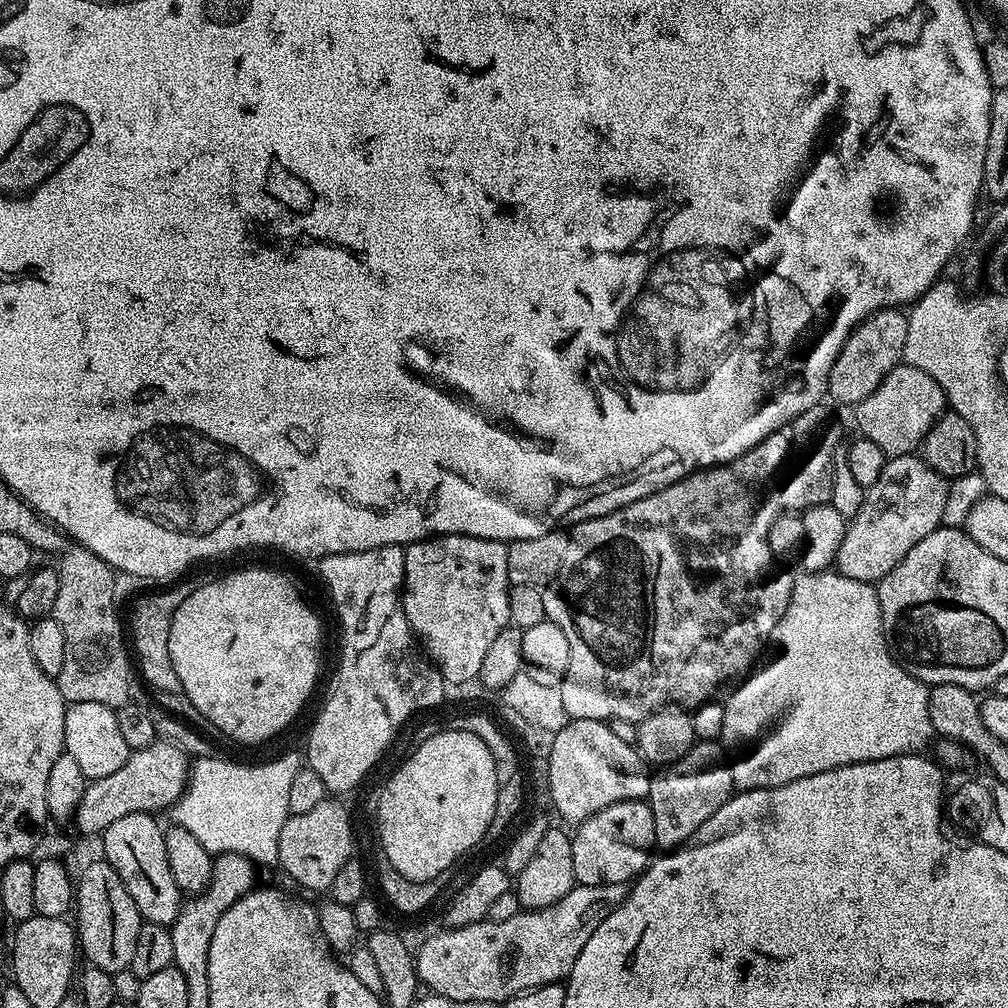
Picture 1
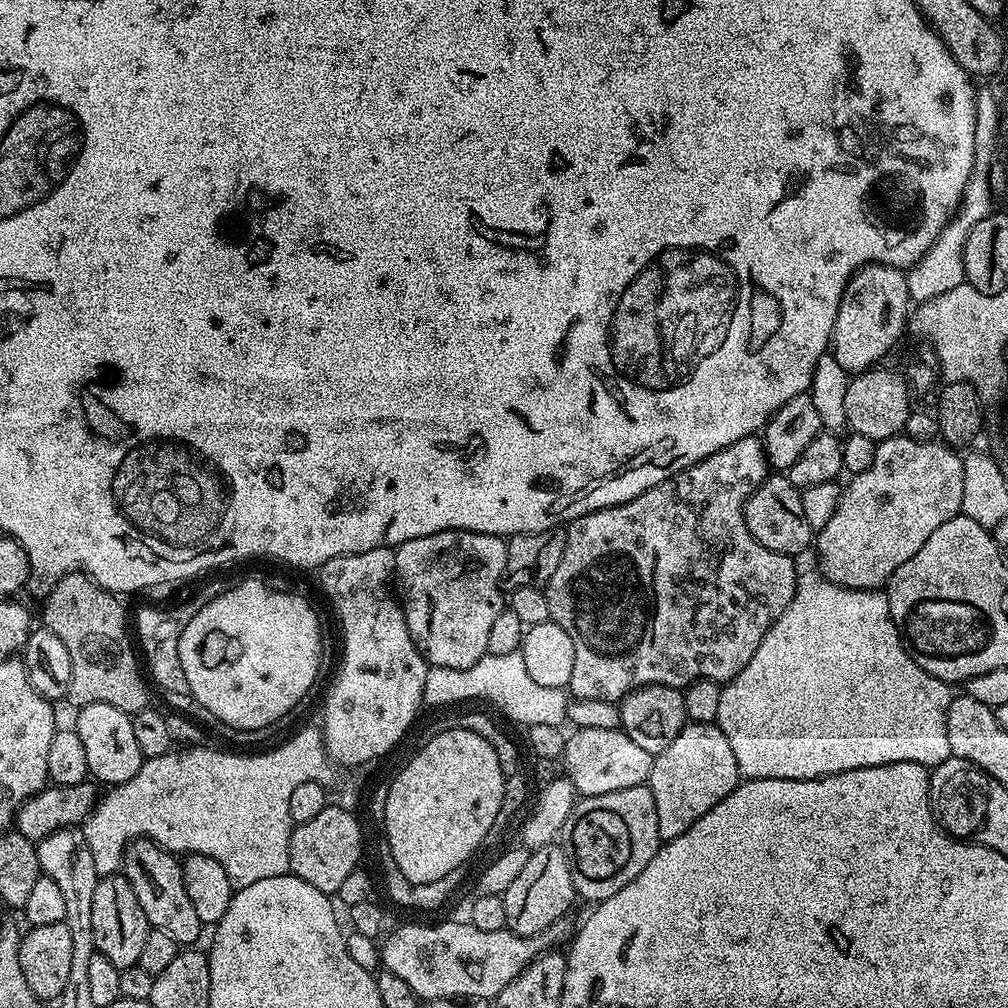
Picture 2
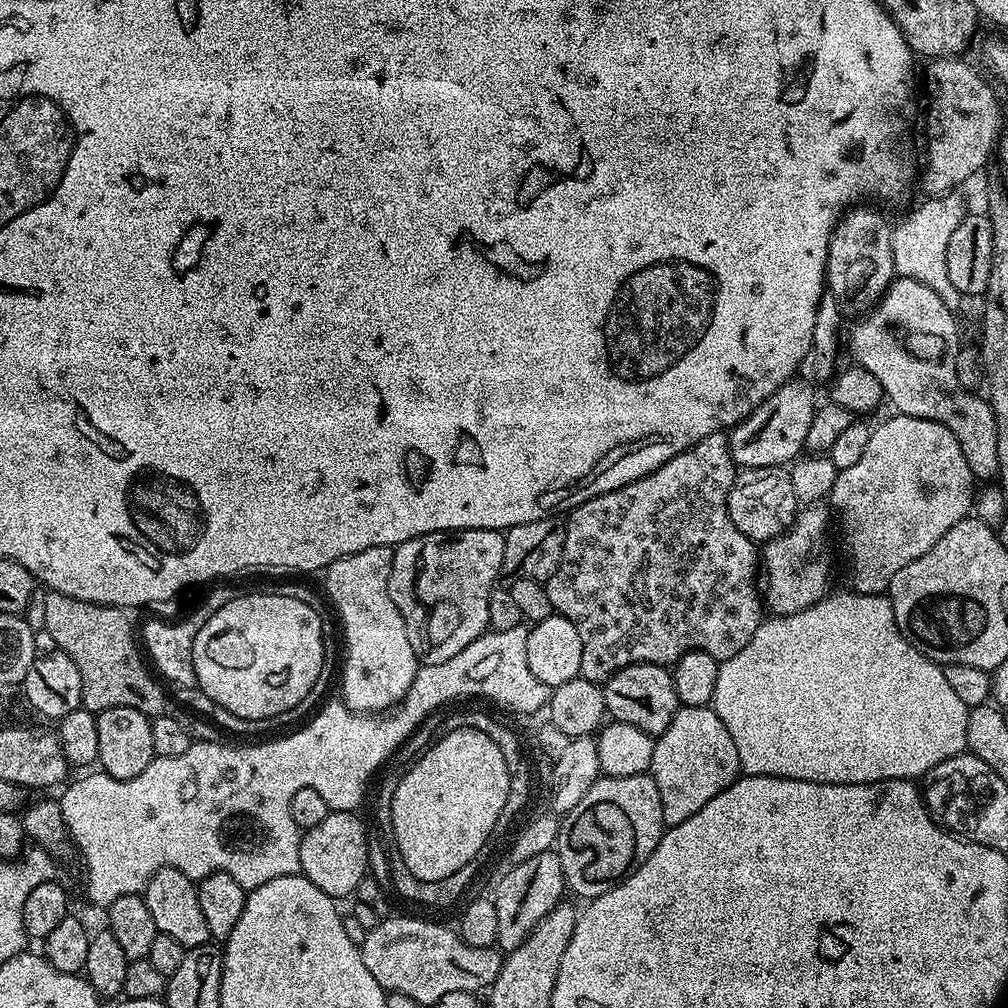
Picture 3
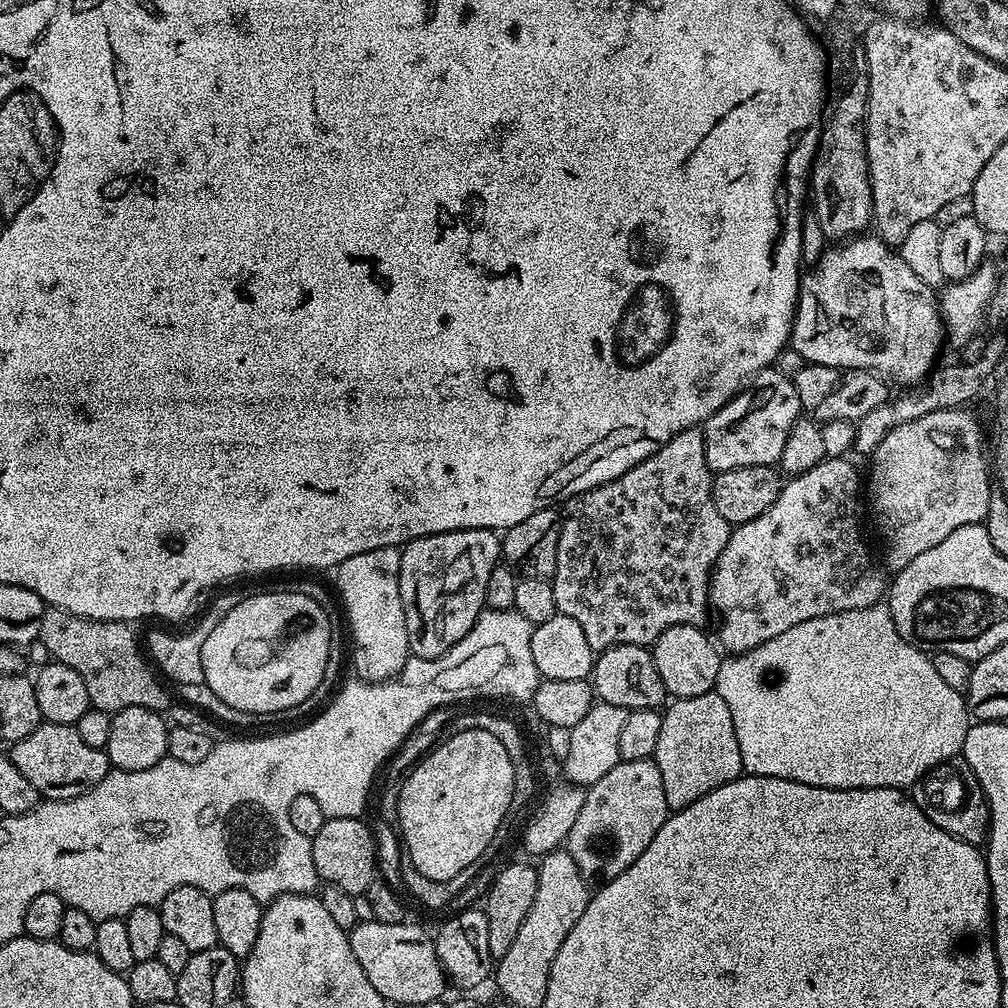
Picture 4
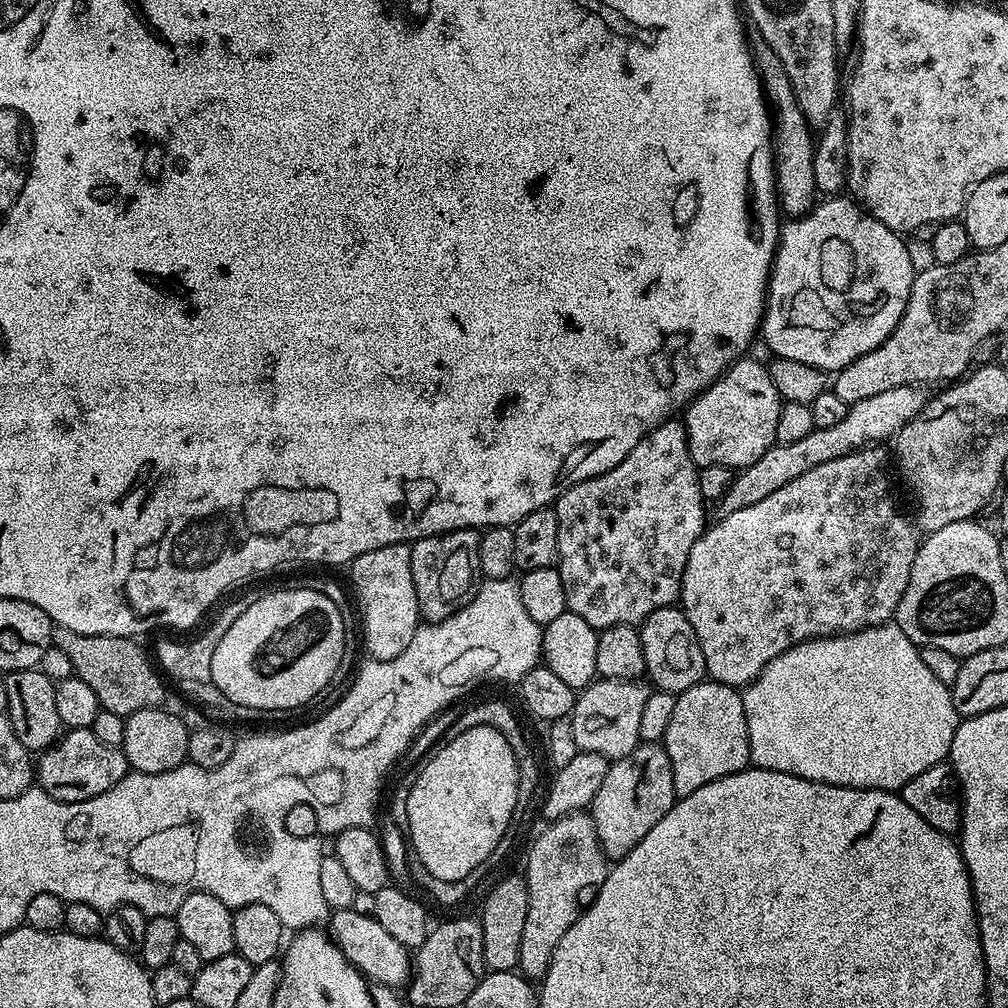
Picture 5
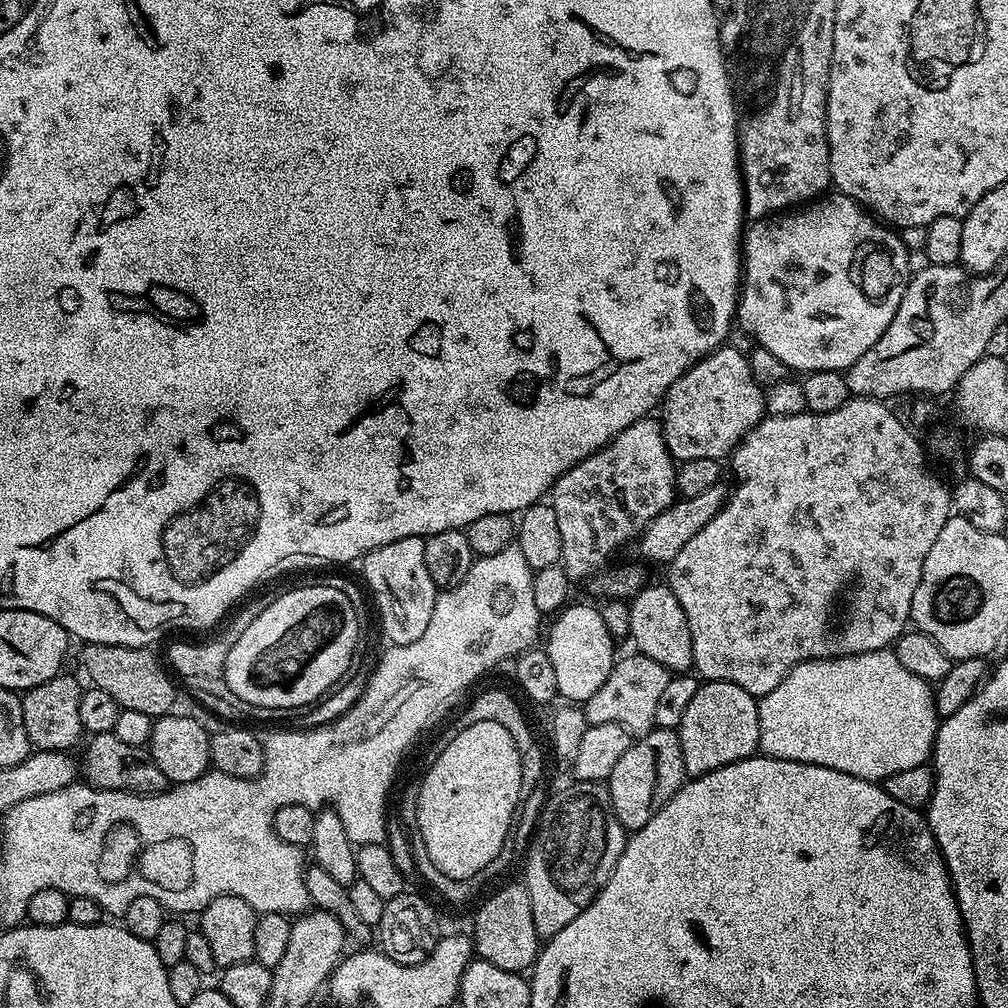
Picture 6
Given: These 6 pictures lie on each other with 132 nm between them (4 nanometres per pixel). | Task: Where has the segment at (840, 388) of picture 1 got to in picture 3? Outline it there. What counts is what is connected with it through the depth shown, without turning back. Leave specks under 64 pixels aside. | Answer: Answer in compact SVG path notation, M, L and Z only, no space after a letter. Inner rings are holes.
M853 206L836 224L828 247L826 284L845 305L863 313L877 304L897 275L892 253L893 225L876 208Z

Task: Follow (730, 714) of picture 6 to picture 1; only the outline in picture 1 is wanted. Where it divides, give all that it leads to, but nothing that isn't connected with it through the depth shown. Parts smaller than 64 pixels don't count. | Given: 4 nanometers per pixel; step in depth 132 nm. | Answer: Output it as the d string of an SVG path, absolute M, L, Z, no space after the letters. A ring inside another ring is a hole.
M701 740L692 745L676 764L667 765L652 776L646 802L654 814L655 847L675 850L688 843L692 835L734 794L732 766L719 743Z

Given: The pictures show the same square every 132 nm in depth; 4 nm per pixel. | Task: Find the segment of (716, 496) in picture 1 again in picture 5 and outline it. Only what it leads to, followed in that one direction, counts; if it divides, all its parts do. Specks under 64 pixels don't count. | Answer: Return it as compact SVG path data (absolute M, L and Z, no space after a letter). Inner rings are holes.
M673 418L664 420L652 432L644 436L642 442L638 442L638 446L634 446L634 450L630 450L630 454L626 454L626 458L622 458L622 462L618 462L618 466L614 466L594 478L586 478L582 482L570 486L554 501L554 511L558 518L558 554L560 555L558 567L562 574L562 586L566 586L566 602L569 612L578 614L578 618L585 620L591 628L599 630L619 624L639 626L644 623L647 616L654 614L654 610L673 607L679 601L680 579L686 570L686 558L690 558L690 550L694 550L694 544L698 542L706 527L706 521L704 521L706 501L698 486L699 477L700 473L696 464L690 458L688 435L683 423L679 419Z

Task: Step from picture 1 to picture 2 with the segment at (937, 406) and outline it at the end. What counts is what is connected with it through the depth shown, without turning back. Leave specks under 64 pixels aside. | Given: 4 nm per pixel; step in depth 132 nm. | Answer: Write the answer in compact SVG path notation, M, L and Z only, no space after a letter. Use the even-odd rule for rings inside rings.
M877 366L866 372L857 372L846 386L847 427L852 432L866 434L866 438L877 442L901 435L907 429L904 427L907 426L908 415L912 412L913 393L907 379L901 373L899 376L898 373L884 367Z

